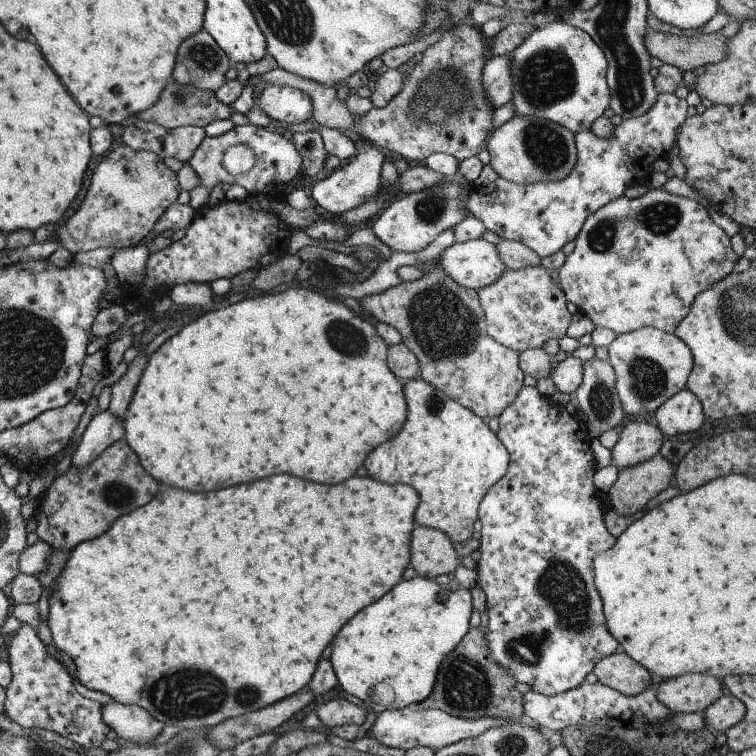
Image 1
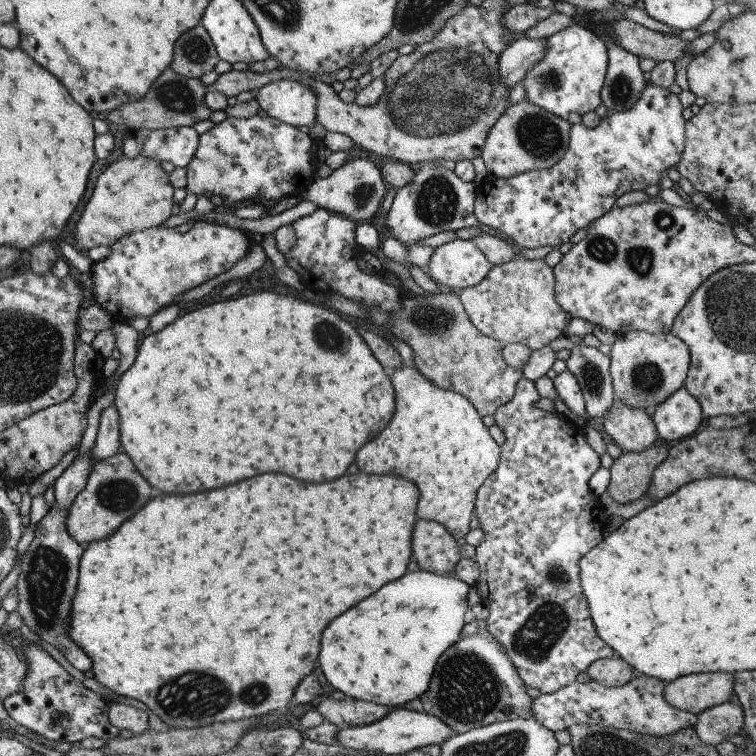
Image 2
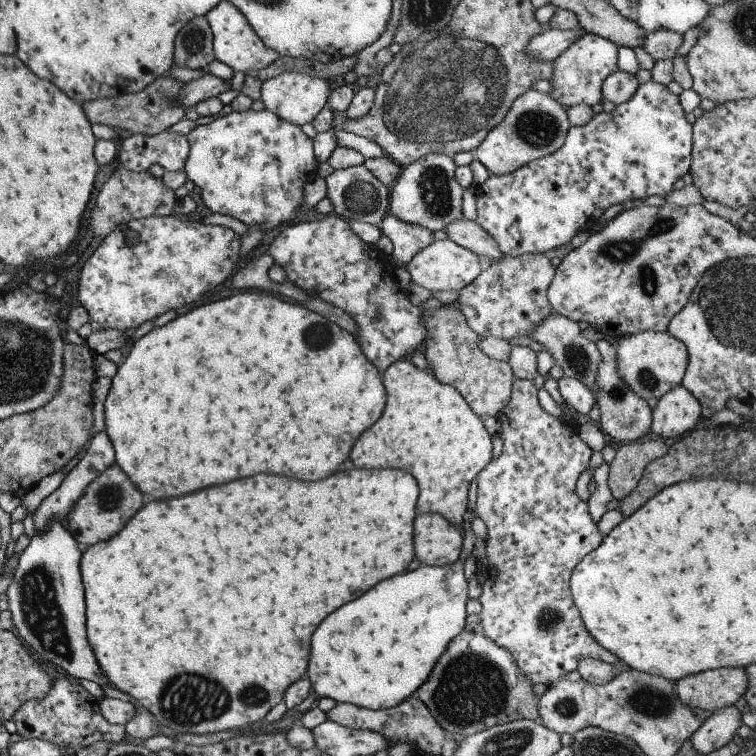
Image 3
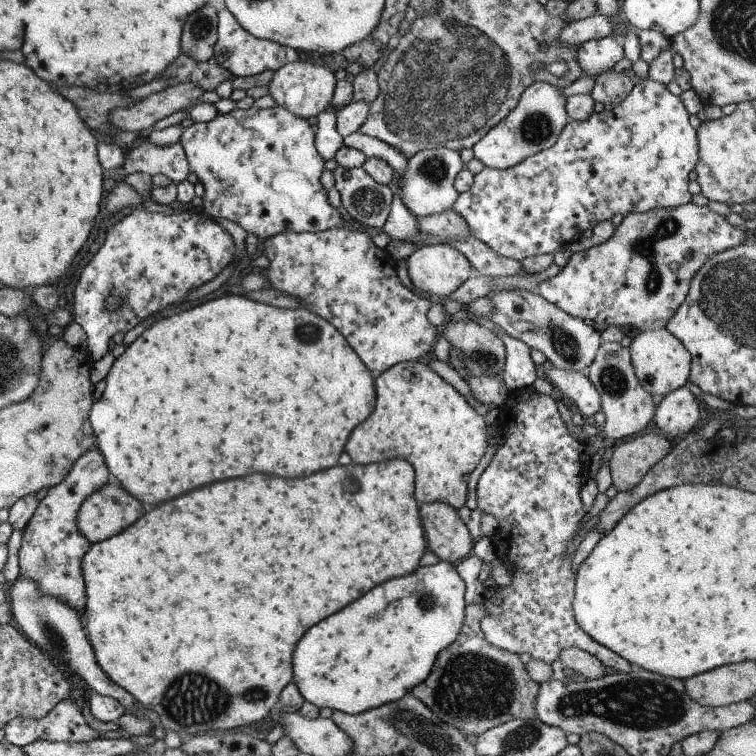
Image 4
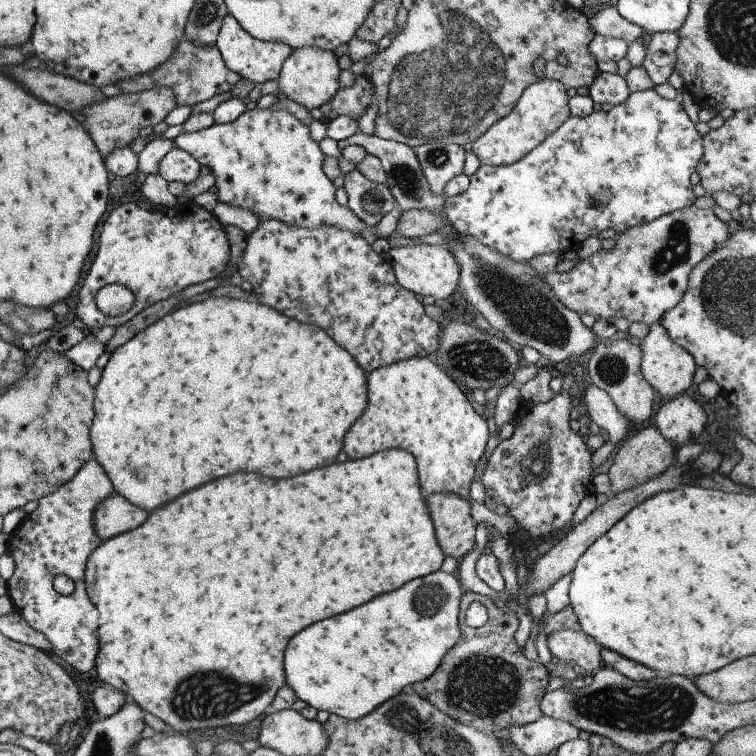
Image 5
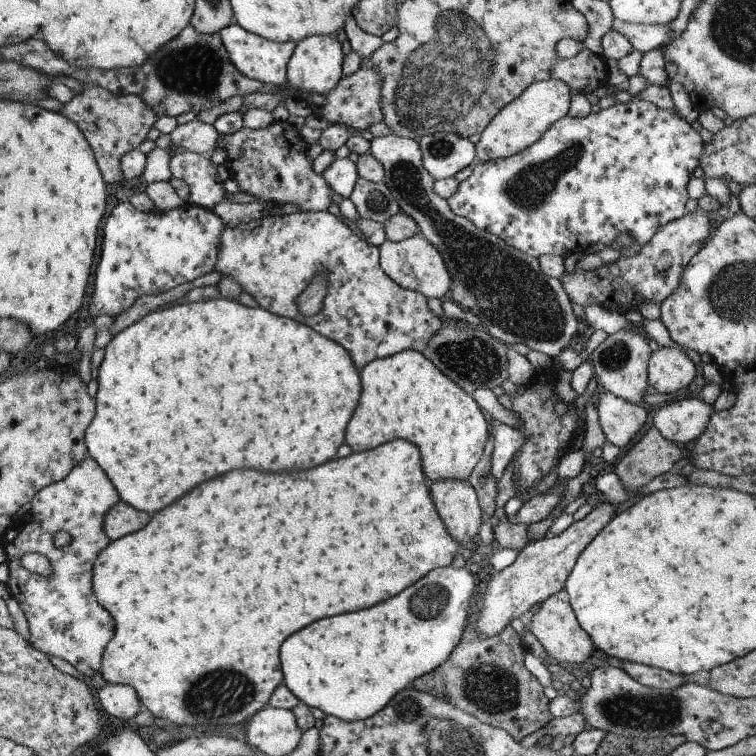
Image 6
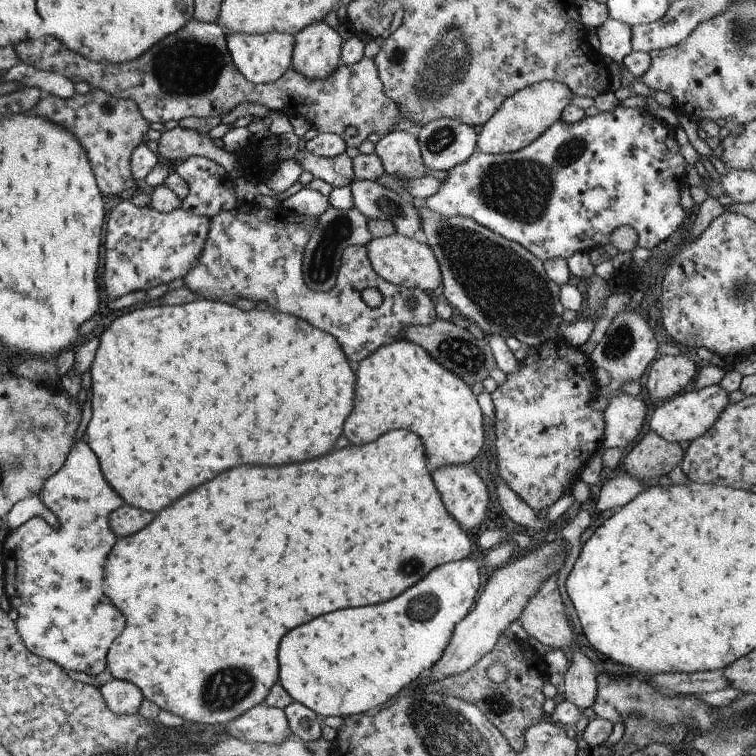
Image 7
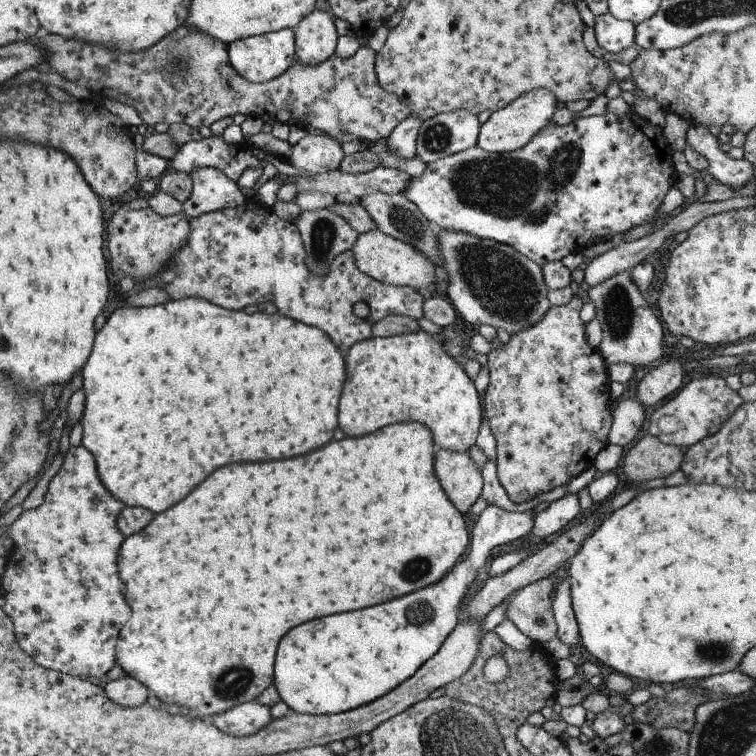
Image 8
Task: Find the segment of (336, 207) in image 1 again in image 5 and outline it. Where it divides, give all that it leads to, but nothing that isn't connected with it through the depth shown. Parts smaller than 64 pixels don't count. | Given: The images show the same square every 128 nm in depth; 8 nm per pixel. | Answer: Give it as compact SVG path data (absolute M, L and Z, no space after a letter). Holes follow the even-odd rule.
M356 168L343 174L346 207L367 226L376 225L395 204L386 185L367 180Z

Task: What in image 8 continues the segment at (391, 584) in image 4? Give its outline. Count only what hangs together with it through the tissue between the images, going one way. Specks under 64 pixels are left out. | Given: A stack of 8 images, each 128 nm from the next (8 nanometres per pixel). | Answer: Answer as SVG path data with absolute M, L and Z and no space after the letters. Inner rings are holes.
M487 503L471 526L472 543L469 544L466 558L461 562L455 562L455 566L439 582L433 582L401 598L388 600L379 606L371 606L347 614L325 616L291 628L281 638L273 663L272 685L277 690L281 701L294 713L317 716L353 710L385 696L415 674L417 668L437 652L447 634L458 623L462 610L459 606L473 581L480 578L495 553L505 548L508 542L519 540L529 534L531 526L533 526L532 510L519 514L519 512L501 510L495 504Z

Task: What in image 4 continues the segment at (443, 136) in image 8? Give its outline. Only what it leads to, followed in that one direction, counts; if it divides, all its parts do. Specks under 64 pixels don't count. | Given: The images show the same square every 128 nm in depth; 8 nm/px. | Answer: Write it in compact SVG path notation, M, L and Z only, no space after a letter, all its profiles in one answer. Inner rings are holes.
M446 146L425 148L407 160L405 175L399 181L401 184L393 187L399 192L404 207L415 218L448 210L458 196L452 186L455 176L464 168L458 152Z

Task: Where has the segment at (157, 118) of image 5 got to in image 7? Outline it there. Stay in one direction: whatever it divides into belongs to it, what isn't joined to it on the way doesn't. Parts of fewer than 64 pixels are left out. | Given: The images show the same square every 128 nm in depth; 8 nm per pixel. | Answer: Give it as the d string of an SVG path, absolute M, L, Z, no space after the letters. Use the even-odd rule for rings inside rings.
M90 88L89 92L85 94L74 93L71 98L67 99L55 98L55 96L51 95L38 96L39 100L30 108L28 113L63 126L77 138L77 142L81 144L81 148L85 150L85 154L88 156L97 188L102 196L116 197L119 192L123 192L123 190L133 186L134 178L131 176L129 158L132 150L141 144L143 135L147 134L149 129L149 123L141 116L141 112L139 112L135 102L115 98L111 94L103 92L103 90L93 88Z

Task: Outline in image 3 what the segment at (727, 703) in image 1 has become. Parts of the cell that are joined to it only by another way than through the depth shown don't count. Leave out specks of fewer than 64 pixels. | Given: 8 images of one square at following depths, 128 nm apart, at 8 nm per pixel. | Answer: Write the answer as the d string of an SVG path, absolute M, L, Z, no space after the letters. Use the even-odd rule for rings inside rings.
M732 705L711 712L710 716L691 734L690 746L699 755L708 755L733 739L741 723L741 715Z

